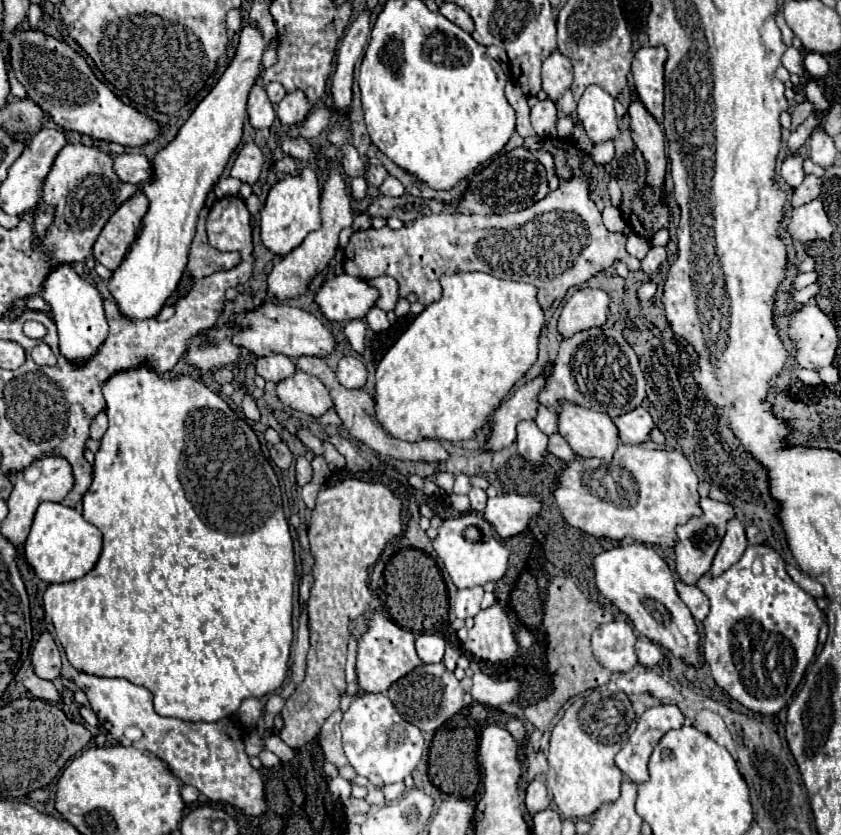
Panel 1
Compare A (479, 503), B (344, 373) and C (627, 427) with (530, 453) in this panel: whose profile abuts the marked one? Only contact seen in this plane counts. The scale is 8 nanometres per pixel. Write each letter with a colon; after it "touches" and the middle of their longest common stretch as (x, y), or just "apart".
A: apart
B: apart
C: apart

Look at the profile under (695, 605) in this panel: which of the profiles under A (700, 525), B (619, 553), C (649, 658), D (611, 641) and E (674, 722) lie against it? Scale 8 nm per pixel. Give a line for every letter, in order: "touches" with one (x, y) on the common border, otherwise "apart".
A: touches (685, 582)
B: touches (685, 603)
C: apart
D: apart
E: apart

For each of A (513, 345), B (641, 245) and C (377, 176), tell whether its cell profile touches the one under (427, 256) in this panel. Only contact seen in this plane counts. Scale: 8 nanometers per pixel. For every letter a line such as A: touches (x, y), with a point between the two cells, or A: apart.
A: touches (492, 275)
B: touches (628, 252)
C: apart

